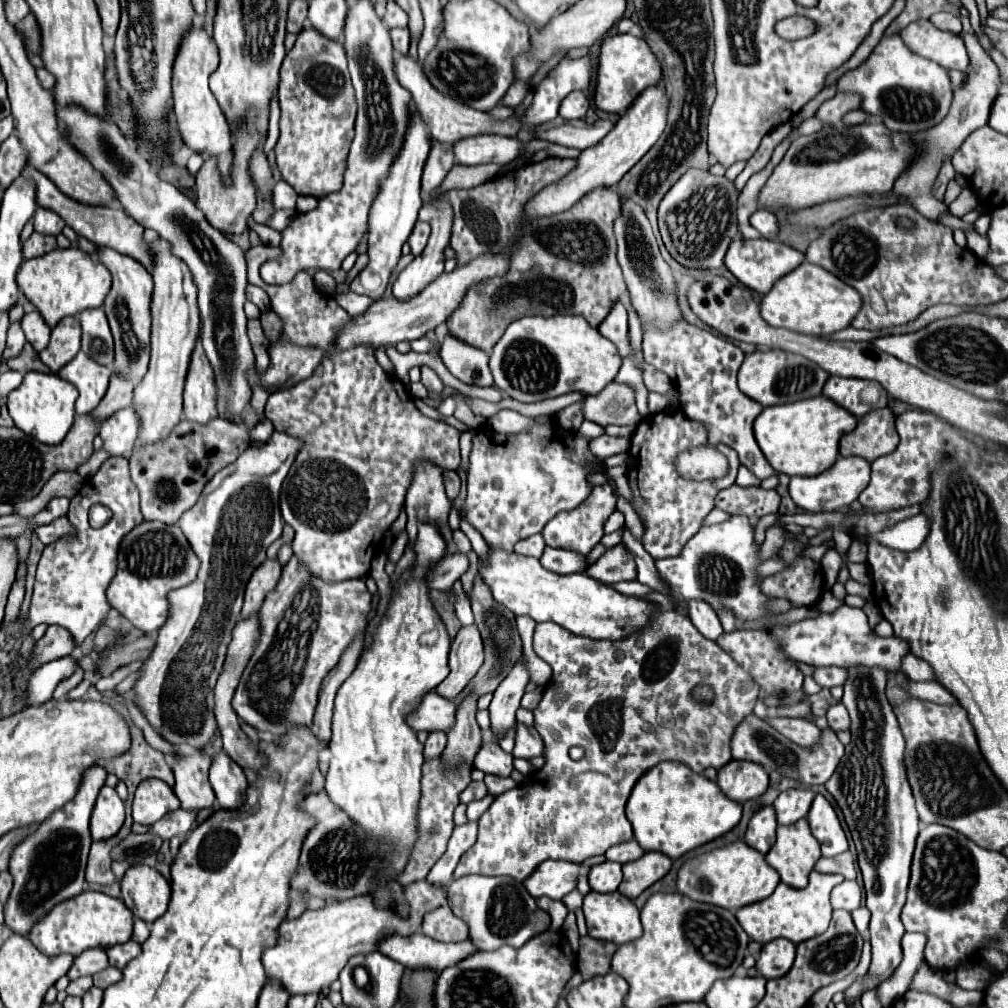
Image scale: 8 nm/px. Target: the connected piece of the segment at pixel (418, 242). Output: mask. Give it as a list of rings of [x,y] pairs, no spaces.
[[[417,222],[415,224],[415,228],[413,228],[411,236],[409,236],[409,246],[411,246],[413,256],[423,252],[423,248],[425,248],[425,244],[429,240],[429,232],[431,232],[431,226],[427,222]]]

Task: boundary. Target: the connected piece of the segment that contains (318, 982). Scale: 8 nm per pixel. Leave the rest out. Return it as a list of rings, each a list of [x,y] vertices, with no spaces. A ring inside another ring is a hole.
[[[419,880],[405,886],[405,900],[409,900],[409,920],[393,916],[393,912],[389,912],[387,908],[377,908],[369,894],[345,902],[333,902],[321,910],[305,910],[301,916],[285,920],[279,926],[277,944],[265,948],[263,952],[265,972],[269,978],[277,978],[279,982],[283,982],[285,990],[291,996],[321,992],[323,986],[331,986],[337,980],[341,968],[345,968],[351,956],[375,952],[377,940],[381,940],[381,936],[389,936],[389,932],[401,932],[401,936],[417,932],[425,912],[443,906],[445,898],[447,886],[437,888],[427,880]]]

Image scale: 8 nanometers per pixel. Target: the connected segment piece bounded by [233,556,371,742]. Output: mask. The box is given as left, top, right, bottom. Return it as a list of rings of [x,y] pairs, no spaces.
[[[293,556],[283,566],[277,586],[261,606],[261,638],[233,698],[233,710],[237,716],[257,730],[269,730],[275,742],[287,732],[289,726],[311,726],[321,680],[329,674],[329,670],[337,666],[343,650],[351,644],[353,636],[365,628],[365,616],[369,612],[371,592],[361,578],[341,580],[339,584],[325,584],[325,580],[313,576],[313,572],[309,572],[309,568],[305,568],[305,564]]]

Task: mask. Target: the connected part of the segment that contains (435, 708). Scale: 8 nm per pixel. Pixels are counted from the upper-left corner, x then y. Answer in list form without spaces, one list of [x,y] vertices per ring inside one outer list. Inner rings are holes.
[[[429,692],[423,702],[419,704],[419,710],[415,710],[413,714],[409,714],[409,726],[419,732],[419,730],[427,730],[427,732],[447,732],[449,726],[455,724],[455,704],[443,696],[437,696],[435,692]]]

